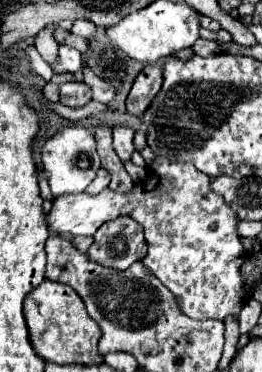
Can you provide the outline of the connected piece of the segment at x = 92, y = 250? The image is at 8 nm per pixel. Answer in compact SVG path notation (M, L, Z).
M129 217L109 221L109 225L103 225L93 239L95 241L89 247L87 257L109 269L125 271L135 261L145 257L147 245L141 233L141 225L129 221Z

